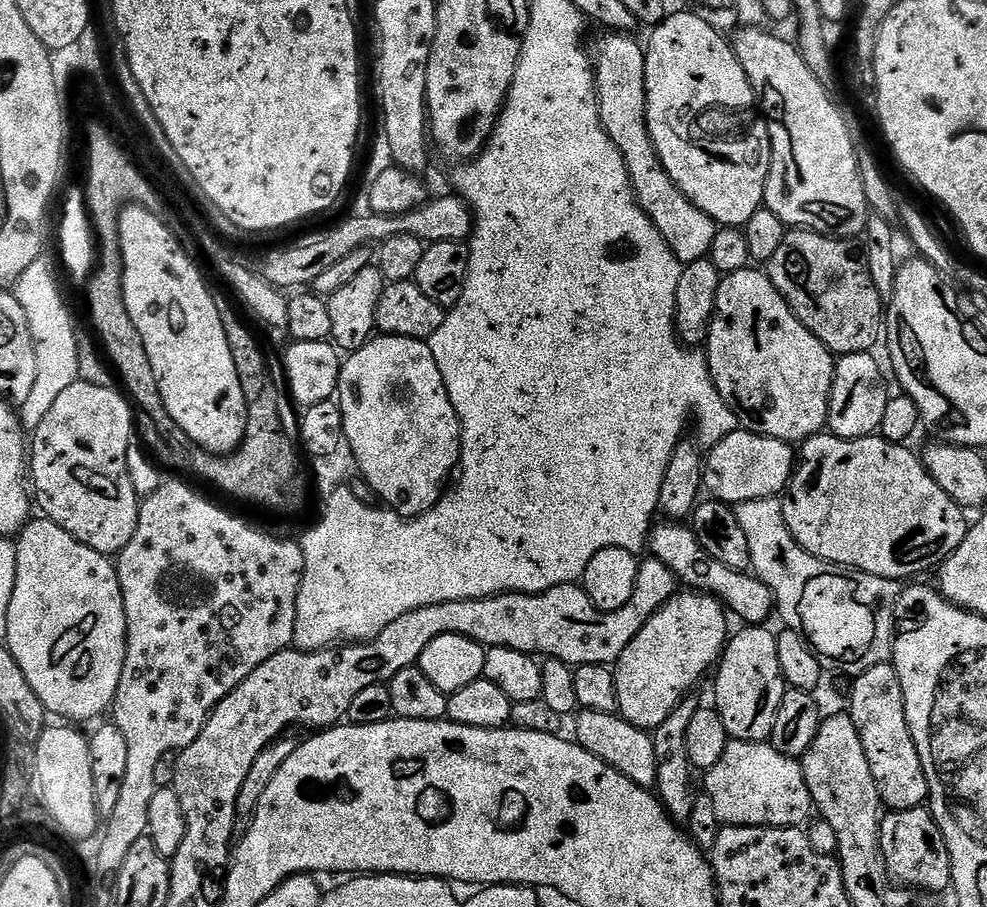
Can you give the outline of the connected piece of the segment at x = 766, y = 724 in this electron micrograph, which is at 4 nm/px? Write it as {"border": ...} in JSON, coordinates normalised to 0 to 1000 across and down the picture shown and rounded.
{"border":[[[754,690],[751,693],[734,711],[724,738],[723,779],[741,815],[773,820],[781,814],[785,788],[796,762],[792,734],[788,734],[787,698],[781,697],[778,690]]]}

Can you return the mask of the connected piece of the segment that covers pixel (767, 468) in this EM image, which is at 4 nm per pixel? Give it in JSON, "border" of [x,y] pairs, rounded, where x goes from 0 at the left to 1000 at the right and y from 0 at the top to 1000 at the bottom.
{"border":[[[748,474],[716,495],[711,512],[711,534],[720,550],[739,558],[781,551],[797,538],[803,515],[804,494],[799,486]]]}

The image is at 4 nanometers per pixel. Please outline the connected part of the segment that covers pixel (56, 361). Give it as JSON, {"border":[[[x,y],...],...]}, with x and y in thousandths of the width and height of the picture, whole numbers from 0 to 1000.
{"border":[[[42,284],[30,289],[26,298],[20,303],[19,309],[14,314],[14,325],[17,333],[26,342],[28,358],[32,362],[32,376],[34,377],[34,390],[39,399],[39,412],[34,417],[34,426],[30,429],[30,436],[26,443],[19,447],[18,458],[20,460],[20,471],[25,477],[35,477],[39,470],[43,470],[43,461],[51,456],[51,448],[66,430],[77,420],[81,413],[79,408],[79,381],[77,380],[78,358],[73,358],[73,353],[69,350],[69,340],[65,336],[65,326],[61,323],[61,318],[57,314],[57,304],[53,301],[53,295],[48,291],[48,286]]]}

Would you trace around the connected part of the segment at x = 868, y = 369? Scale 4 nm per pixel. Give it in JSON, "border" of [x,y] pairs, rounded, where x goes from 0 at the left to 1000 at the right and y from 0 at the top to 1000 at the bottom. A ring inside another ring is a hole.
{"border":[[[870,388],[852,393],[847,397],[847,411],[839,440],[838,475],[850,485],[868,485],[891,477],[892,466],[902,436],[901,424],[892,411],[892,405],[883,388]]]}

